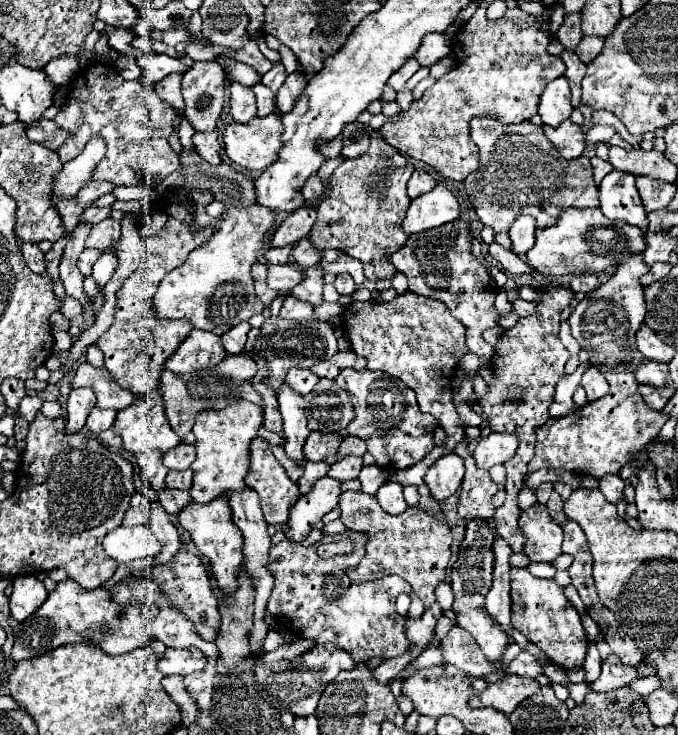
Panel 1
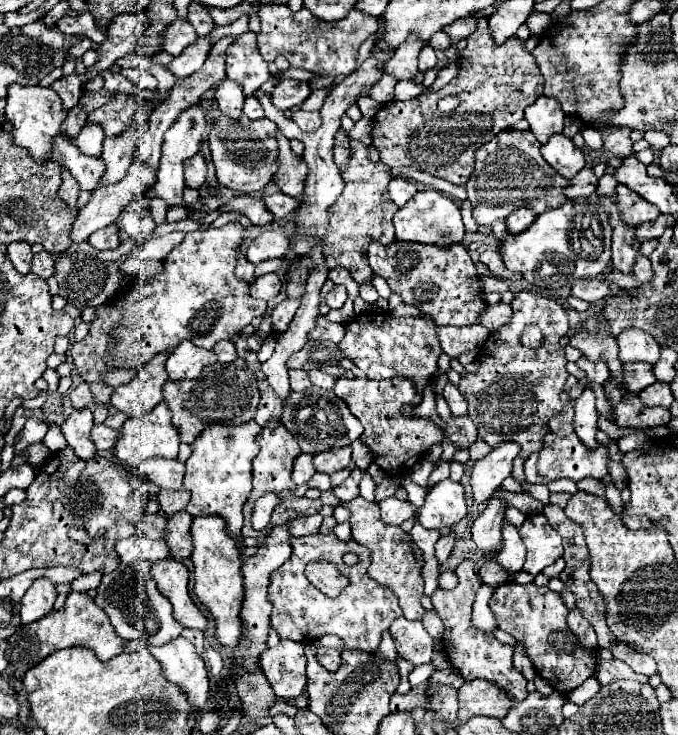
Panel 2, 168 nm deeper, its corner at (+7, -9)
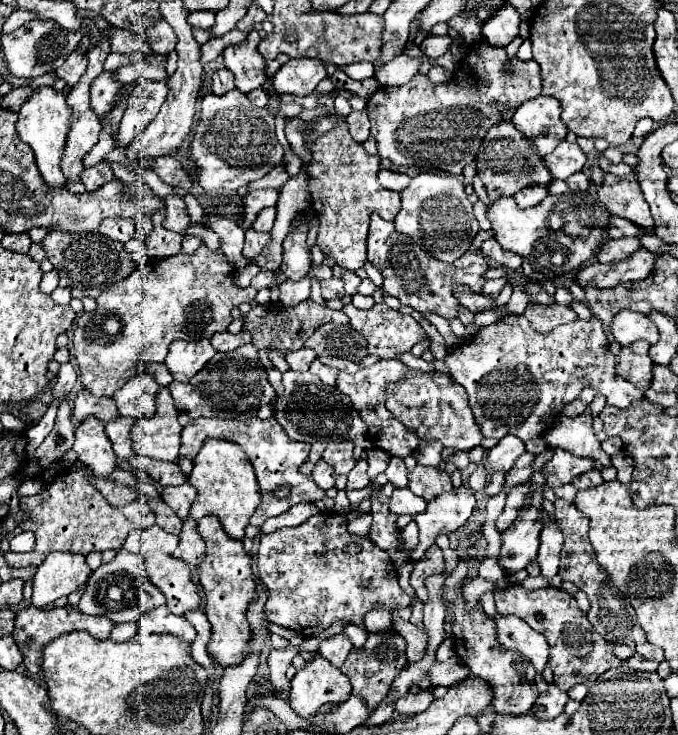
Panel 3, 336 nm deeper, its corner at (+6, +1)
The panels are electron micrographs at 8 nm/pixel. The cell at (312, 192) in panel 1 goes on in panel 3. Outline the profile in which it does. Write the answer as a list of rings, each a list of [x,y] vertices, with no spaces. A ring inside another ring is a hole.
[[[256,189],[256,191],[250,191],[242,199],[240,227],[242,229],[248,229],[256,221],[258,211],[262,211],[266,207],[274,207],[276,201],[278,201],[278,191],[276,189]]]

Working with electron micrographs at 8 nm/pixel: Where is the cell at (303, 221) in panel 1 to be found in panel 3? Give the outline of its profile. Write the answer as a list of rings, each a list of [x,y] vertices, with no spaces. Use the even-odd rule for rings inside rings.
[[[248,229],[246,231],[246,243],[244,243],[244,249],[242,249],[242,255],[246,259],[254,259],[256,255],[262,253],[262,249],[266,247],[268,243],[268,233],[258,233],[254,229]]]

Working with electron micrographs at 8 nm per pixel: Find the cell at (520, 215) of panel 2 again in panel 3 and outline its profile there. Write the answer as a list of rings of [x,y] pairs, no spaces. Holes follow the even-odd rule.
[[[528,185],[526,189],[520,189],[520,191],[514,195],[514,199],[518,201],[518,207],[526,209],[526,207],[538,205],[546,195],[548,195],[546,185]]]

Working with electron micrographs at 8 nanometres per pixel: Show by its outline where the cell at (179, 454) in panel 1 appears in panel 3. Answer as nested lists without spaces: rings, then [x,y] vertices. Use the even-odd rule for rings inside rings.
[[[134,455],[130,459],[130,463],[134,465],[134,469],[146,473],[148,477],[152,477],[158,485],[166,487],[166,485],[182,485],[186,483],[186,477],[182,475],[180,467],[176,463],[162,463],[162,461],[154,461],[146,455]]]

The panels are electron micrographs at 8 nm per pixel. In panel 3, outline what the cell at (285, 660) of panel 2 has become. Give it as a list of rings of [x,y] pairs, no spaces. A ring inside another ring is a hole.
[[[316,655],[314,661],[306,663],[306,667],[292,677],[290,707],[300,717],[312,719],[324,705],[340,705],[346,701],[350,691],[348,677],[324,657]]]

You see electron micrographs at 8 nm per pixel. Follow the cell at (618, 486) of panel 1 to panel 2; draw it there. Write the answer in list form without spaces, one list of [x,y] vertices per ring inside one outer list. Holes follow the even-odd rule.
[[[583,479],[577,483],[579,491],[585,491],[585,493],[591,493],[591,495],[597,495],[597,497],[605,497],[605,485],[597,479]]]

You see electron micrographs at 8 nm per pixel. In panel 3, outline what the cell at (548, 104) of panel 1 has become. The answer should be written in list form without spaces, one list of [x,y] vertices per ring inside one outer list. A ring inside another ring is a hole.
[[[544,95],[524,101],[516,109],[512,123],[524,137],[534,141],[540,157],[552,153],[558,147],[558,143],[564,141],[568,135],[568,129],[562,125],[560,119],[558,101]]]

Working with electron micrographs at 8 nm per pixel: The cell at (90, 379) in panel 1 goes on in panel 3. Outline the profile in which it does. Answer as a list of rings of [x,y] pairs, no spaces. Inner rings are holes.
[[[82,389],[76,399],[74,399],[74,409],[72,415],[76,417],[78,423],[82,423],[88,417],[96,417],[102,423],[110,423],[118,417],[118,409],[114,405],[114,399],[106,399],[106,397],[94,397],[92,393],[88,393],[86,389]]]

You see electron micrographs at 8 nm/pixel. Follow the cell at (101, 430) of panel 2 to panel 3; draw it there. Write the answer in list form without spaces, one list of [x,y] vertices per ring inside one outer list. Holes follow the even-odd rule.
[[[118,417],[116,421],[110,421],[110,425],[106,425],[106,435],[112,441],[112,449],[116,451],[120,459],[130,459],[136,453],[132,425],[134,421],[124,419],[124,417]]]

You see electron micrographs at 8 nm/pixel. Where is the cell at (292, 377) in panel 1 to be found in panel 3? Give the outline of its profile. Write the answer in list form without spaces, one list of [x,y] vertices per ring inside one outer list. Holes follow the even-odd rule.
[[[302,347],[302,349],[286,355],[286,361],[292,371],[308,371],[308,367],[314,359],[316,359],[316,353],[314,353],[314,349],[308,349],[308,347]]]

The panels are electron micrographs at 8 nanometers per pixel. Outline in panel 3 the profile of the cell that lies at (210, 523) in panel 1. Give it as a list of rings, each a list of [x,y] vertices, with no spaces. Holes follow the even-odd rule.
[[[204,517],[198,523],[198,533],[206,541],[206,559],[198,567],[198,573],[206,593],[206,615],[212,625],[208,653],[220,667],[238,665],[242,657],[250,653],[248,643],[252,639],[252,629],[246,619],[246,611],[256,599],[256,583],[250,567],[250,557],[240,541],[234,541],[226,535],[218,517]]]

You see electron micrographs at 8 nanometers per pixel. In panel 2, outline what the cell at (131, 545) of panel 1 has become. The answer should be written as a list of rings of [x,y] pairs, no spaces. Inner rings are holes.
[[[129,537],[115,543],[115,551],[123,563],[131,563],[137,559],[159,561],[169,555],[169,547],[163,539],[151,541],[147,537]]]

